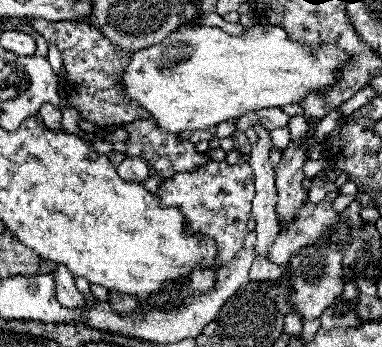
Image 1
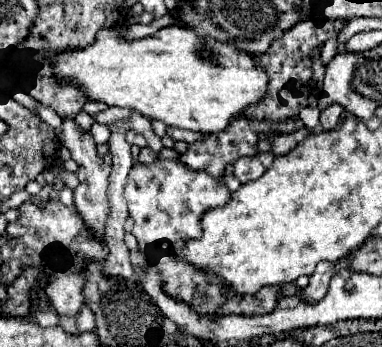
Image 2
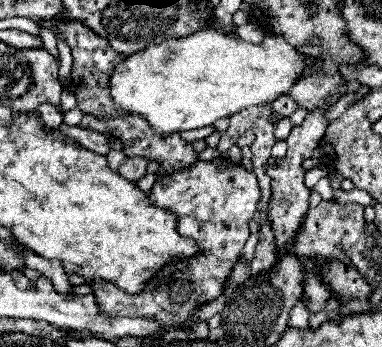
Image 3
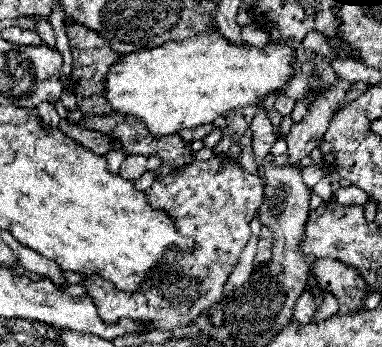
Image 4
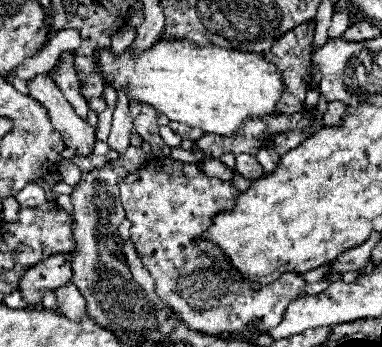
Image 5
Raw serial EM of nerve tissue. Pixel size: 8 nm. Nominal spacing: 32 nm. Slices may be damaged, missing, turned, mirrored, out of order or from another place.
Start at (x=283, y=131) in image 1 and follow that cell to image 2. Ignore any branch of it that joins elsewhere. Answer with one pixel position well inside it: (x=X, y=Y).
(x=100, y=133)

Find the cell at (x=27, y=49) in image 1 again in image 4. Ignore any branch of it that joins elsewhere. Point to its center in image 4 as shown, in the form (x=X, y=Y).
(x=24, y=38)

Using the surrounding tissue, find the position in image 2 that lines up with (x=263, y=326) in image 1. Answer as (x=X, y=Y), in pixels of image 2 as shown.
(x=118, y=326)

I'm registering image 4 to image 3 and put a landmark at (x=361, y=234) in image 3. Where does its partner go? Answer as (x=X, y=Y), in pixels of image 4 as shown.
(x=361, y=234)

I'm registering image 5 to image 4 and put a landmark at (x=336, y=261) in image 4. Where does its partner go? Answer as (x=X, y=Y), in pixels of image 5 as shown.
(x=45, y=261)

